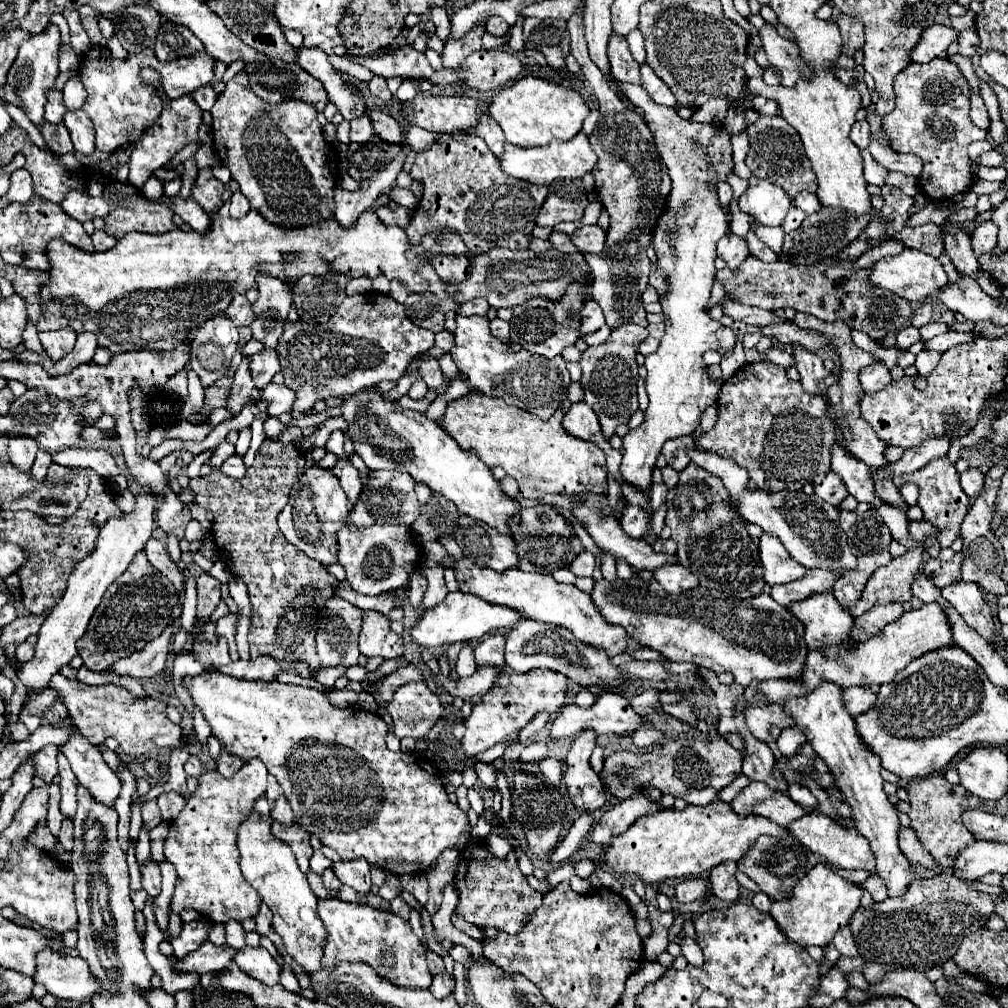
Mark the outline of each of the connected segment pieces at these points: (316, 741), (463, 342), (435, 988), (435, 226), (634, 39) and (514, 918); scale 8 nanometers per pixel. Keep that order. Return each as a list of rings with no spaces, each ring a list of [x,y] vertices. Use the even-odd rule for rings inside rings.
[[[204,671],[196,677],[188,675],[182,679],[182,685],[208,721],[212,737],[242,761],[250,757],[262,759],[286,793],[296,823],[332,847],[342,859],[364,857],[370,865],[392,875],[418,873],[426,871],[440,851],[452,845],[456,847],[460,835],[470,833],[468,815],[450,803],[438,767],[424,755],[388,751],[386,723],[380,715],[354,705],[336,707],[324,693],[302,685],[234,679],[220,671]]]
[[[456,315],[456,347],[450,349],[454,363],[468,375],[470,387],[480,389],[486,395],[502,397],[508,405],[530,411],[546,421],[552,415],[552,407],[560,407],[566,399],[566,389],[570,385],[566,361],[560,355],[554,359],[542,359],[530,351],[508,353],[508,345],[490,333],[488,323],[488,317]]]
[[[442,973],[442,975],[434,975],[432,985],[430,985],[430,991],[432,991],[432,995],[434,995],[436,999],[446,997],[452,989],[454,989],[454,979],[452,979],[450,975],[446,975],[446,973]]]
[[[436,133],[436,141],[416,155],[410,175],[424,183],[422,201],[404,229],[410,245],[418,247],[426,233],[448,229],[460,233],[472,257],[492,247],[528,249],[538,211],[550,191],[544,185],[508,177],[486,143],[472,133]]]
[[[640,29],[630,31],[630,35],[628,35],[626,39],[628,39],[628,45],[630,45],[630,51],[632,51],[634,59],[636,59],[638,63],[644,63],[644,61],[646,61],[646,51],[644,51],[644,39],[642,39]]]
[[[470,839],[470,843],[460,851],[454,885],[458,891],[458,905],[454,915],[460,915],[468,923],[482,929],[492,925],[500,931],[516,935],[522,931],[522,921],[542,905],[542,895],[528,885],[526,875],[522,875],[518,869],[516,851],[512,849],[508,857],[500,859],[490,853],[484,839]]]

